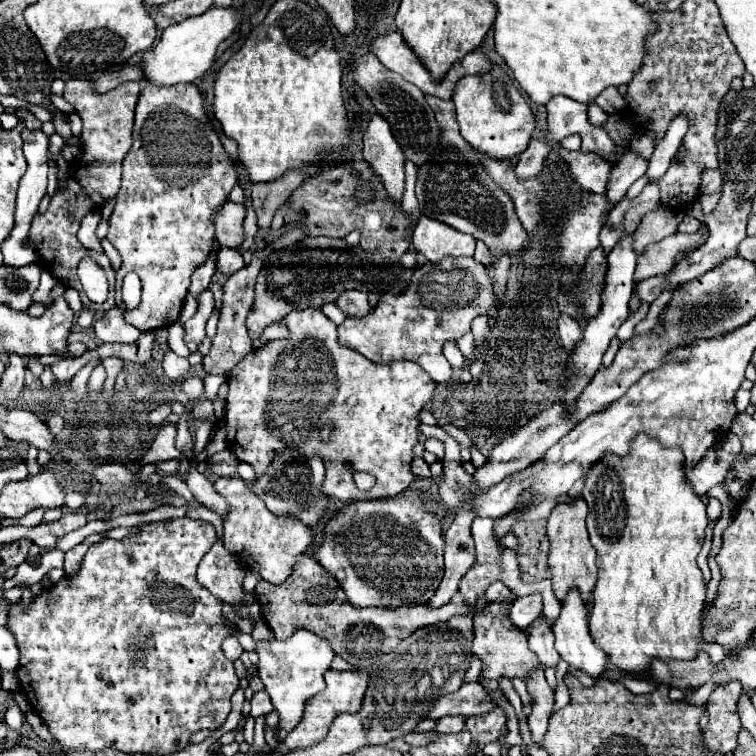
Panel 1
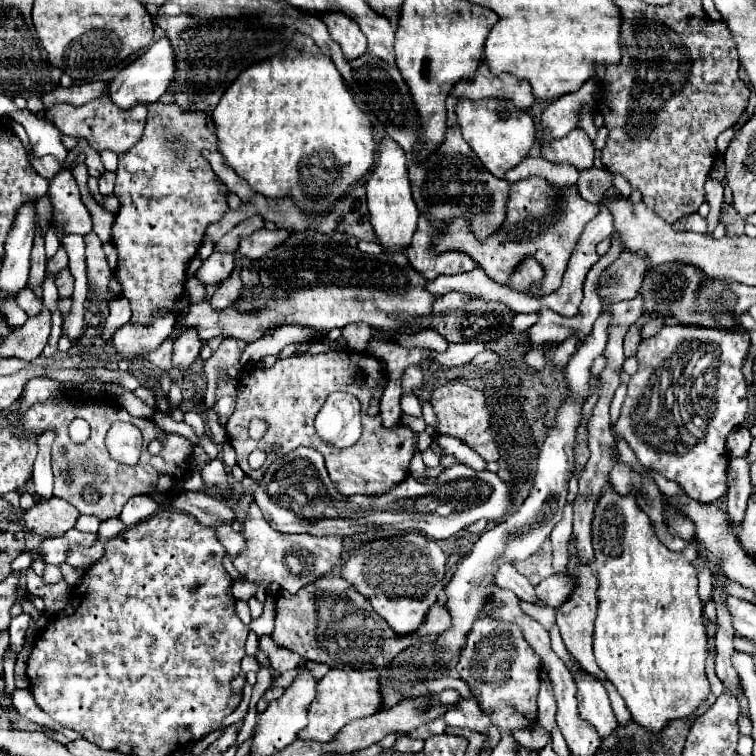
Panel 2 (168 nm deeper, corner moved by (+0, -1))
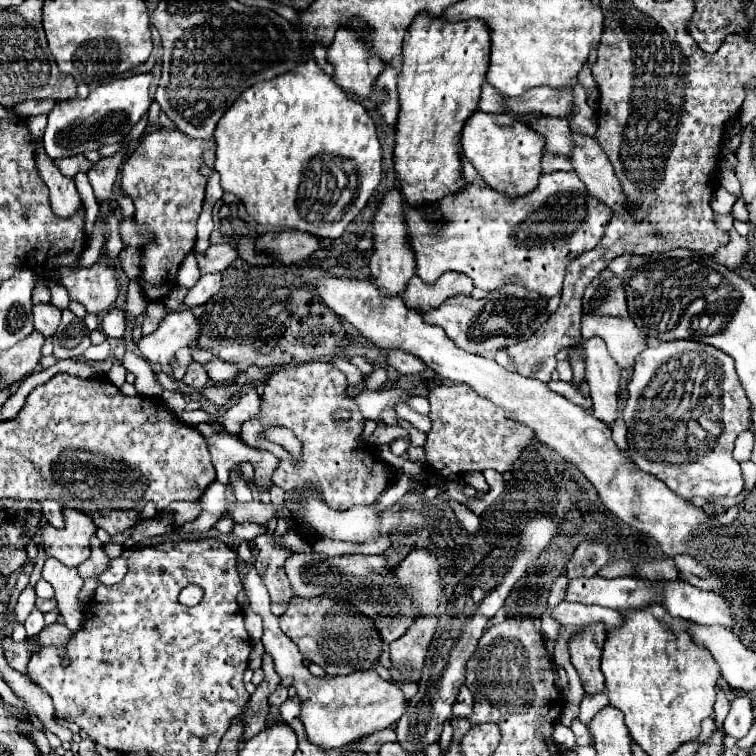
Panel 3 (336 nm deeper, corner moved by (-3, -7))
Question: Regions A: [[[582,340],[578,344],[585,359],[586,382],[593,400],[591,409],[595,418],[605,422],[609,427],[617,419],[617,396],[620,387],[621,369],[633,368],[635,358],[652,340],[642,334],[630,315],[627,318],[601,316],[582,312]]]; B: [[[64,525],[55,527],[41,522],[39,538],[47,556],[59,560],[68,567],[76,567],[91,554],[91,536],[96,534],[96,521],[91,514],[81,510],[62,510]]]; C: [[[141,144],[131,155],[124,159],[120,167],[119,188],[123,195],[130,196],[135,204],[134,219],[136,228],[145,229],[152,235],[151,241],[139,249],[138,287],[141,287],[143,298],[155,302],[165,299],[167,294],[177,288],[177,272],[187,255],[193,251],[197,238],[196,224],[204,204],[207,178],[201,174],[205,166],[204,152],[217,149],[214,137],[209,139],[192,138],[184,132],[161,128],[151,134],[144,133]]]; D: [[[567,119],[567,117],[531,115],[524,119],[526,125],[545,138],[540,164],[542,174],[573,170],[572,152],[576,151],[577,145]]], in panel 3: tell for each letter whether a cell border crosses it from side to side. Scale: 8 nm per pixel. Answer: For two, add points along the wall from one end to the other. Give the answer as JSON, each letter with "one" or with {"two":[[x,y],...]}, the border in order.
{"A":{"two":[[582,339],[598,335],[603,340],[608,354],[621,368]]},"B":"one","C":"one","D":{"two":[[544,153],[548,152],[570,159]]}}

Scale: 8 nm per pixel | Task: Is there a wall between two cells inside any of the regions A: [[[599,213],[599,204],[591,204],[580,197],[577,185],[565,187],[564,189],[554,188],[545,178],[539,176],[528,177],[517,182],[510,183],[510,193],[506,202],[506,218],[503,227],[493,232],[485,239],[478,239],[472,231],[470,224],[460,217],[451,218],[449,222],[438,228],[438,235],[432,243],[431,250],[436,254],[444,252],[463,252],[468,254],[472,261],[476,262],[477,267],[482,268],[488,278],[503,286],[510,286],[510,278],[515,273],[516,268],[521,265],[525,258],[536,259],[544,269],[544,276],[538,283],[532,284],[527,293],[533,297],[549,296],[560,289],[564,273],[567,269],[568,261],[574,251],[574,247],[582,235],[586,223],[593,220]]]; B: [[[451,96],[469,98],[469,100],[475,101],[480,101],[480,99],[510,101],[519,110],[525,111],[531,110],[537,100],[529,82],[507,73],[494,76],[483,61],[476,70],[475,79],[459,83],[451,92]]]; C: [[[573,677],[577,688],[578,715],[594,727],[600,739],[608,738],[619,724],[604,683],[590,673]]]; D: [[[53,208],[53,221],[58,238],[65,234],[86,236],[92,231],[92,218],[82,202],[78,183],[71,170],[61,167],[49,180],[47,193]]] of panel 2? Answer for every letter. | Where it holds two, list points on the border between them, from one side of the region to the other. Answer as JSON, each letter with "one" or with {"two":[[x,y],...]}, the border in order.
{"A":"one","B":"one","C":"one","D":"one"}

